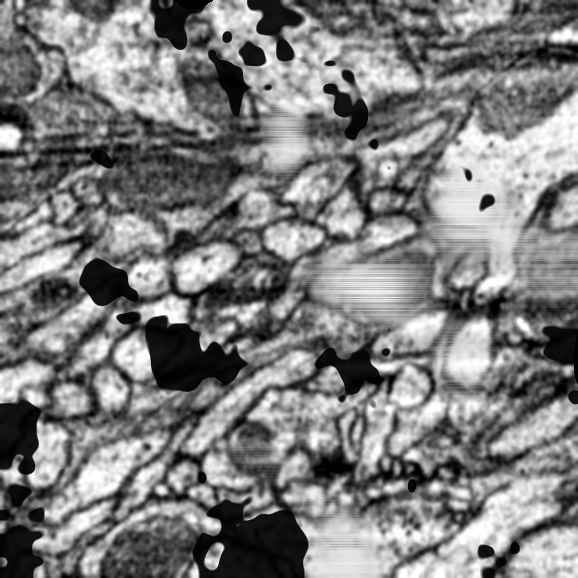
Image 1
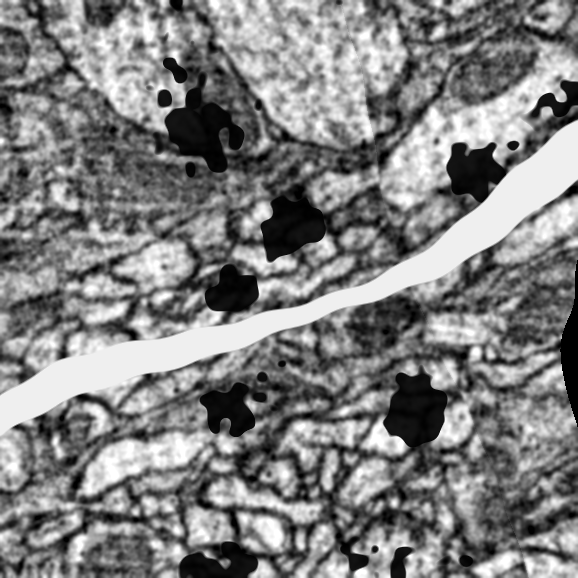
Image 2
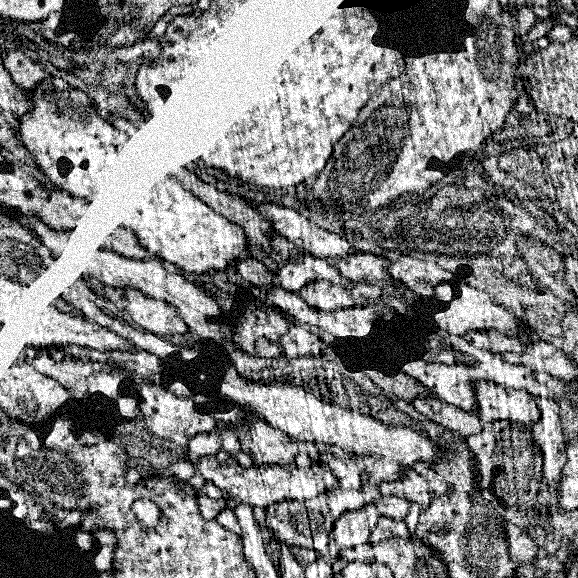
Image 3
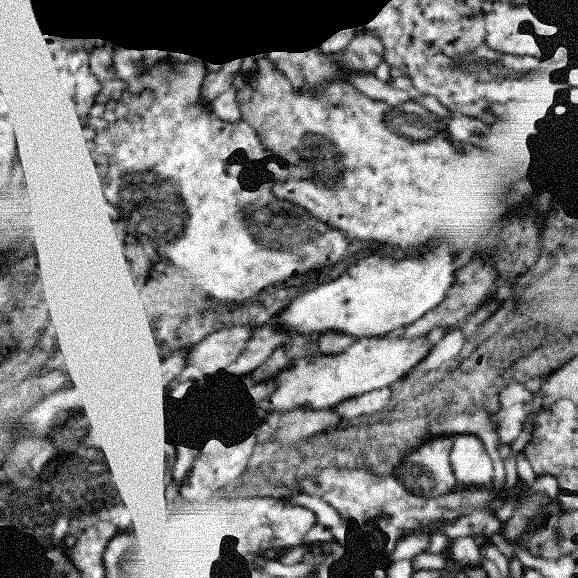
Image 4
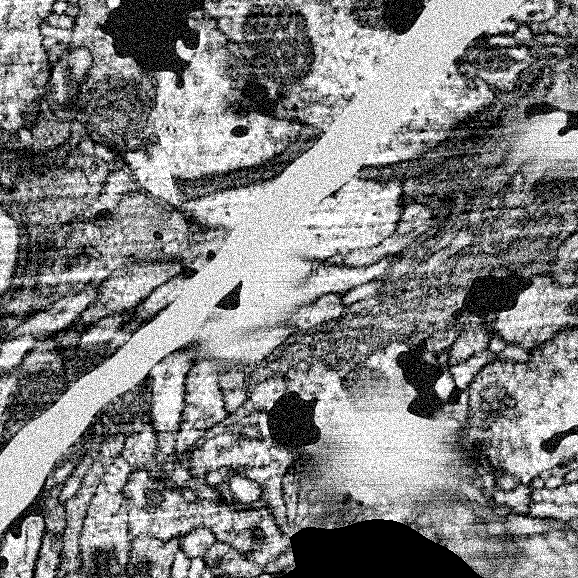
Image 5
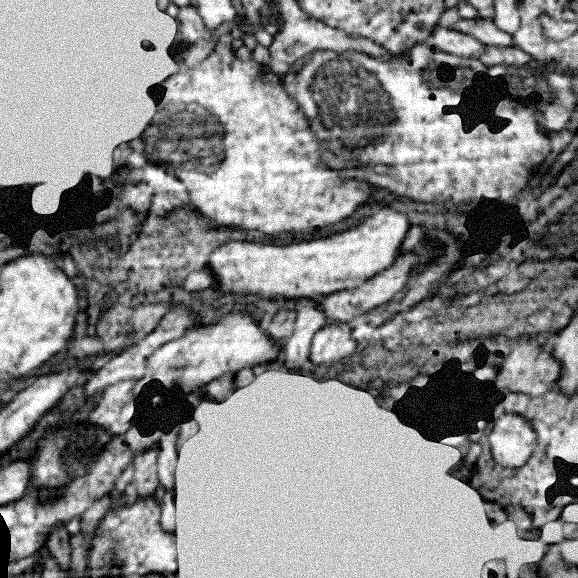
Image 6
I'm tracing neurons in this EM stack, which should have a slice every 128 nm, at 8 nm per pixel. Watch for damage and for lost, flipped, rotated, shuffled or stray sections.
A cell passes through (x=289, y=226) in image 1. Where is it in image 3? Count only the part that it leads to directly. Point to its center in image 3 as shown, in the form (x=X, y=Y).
(x=320, y=295)

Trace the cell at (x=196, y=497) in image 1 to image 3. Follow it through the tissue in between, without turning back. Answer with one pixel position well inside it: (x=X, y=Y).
(x=386, y=528)

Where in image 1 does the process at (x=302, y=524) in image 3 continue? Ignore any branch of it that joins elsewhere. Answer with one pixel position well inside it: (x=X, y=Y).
(x=309, y=498)

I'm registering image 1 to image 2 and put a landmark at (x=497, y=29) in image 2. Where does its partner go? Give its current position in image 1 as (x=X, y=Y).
(x=521, y=61)

